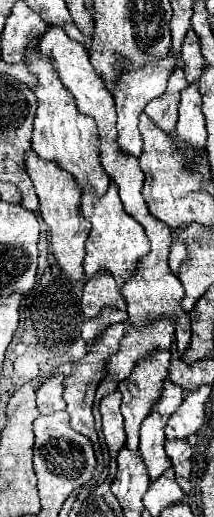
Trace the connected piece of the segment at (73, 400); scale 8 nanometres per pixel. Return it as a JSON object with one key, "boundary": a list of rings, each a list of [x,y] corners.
{"boundary":[[[119,323],[119,325],[109,325],[99,337],[95,337],[93,343],[87,345],[87,353],[73,363],[73,369],[71,373],[65,377],[65,391],[63,391],[63,397],[65,397],[65,403],[67,403],[67,411],[71,415],[71,427],[83,435],[87,435],[95,447],[99,447],[99,441],[97,441],[97,431],[95,431],[95,425],[93,425],[93,415],[91,415],[91,405],[93,405],[93,397],[95,397],[95,389],[99,385],[99,381],[103,379],[103,367],[105,367],[105,359],[109,355],[113,355],[117,349],[119,349],[119,341],[123,337],[123,329],[125,329],[125,323]]]}

